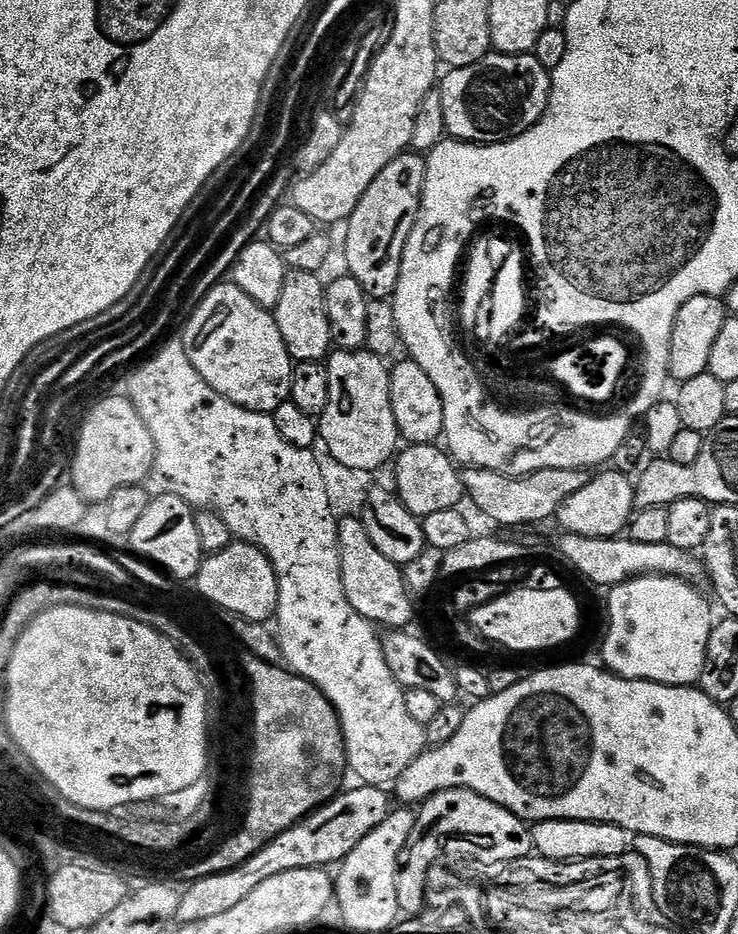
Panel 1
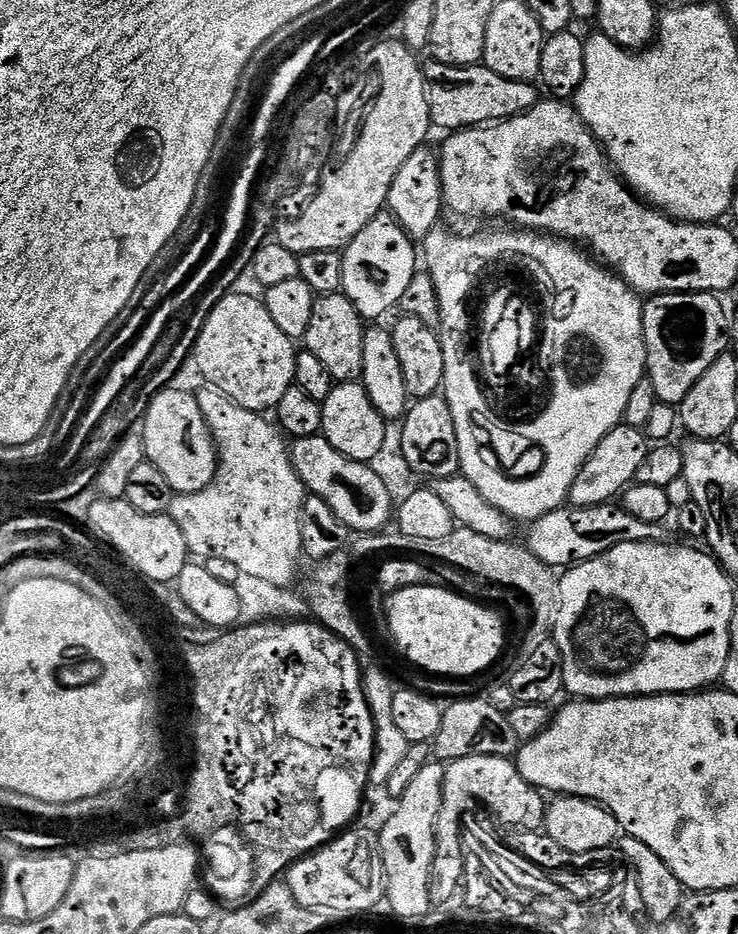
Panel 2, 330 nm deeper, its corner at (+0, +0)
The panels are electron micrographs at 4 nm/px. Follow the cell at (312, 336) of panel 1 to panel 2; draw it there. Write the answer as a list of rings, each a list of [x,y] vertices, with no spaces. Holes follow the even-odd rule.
[[[343,291],[317,295],[314,314],[310,314],[310,327],[307,328],[302,344],[307,352],[314,354],[330,370],[333,381],[356,382],[362,374],[362,338],[366,321],[358,314]]]

